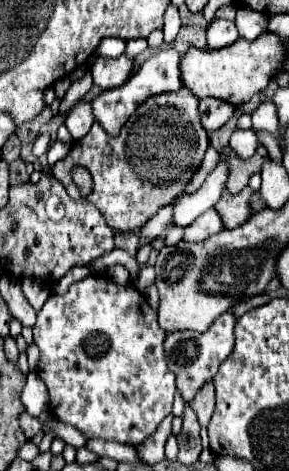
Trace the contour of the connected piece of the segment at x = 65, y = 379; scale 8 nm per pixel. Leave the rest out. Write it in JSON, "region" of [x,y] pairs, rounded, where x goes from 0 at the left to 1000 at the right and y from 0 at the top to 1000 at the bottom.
{"region":[[[301,588],[287,597],[253,601],[225,626],[176,626],[156,639],[149,656],[128,665],[128,686],[114,694],[114,715],[121,715],[121,732],[142,749],[128,792],[156,809],[156,817],[170,826],[170,843],[176,843],[170,847],[170,873],[197,890],[211,890],[218,898],[266,907],[301,932],[377,932],[377,936],[405,936],[405,941],[467,949],[474,941],[488,941],[516,924],[529,924],[543,902],[592,877],[612,822],[606,822],[606,796],[578,783],[578,766],[571,766],[571,745],[564,745],[571,703],[550,694],[543,665],[509,643],[509,631],[495,622],[481,622],[474,614],[460,614],[460,605],[446,605],[446,601],[439,605],[405,605],[405,601],[377,597],[370,588]]]}

